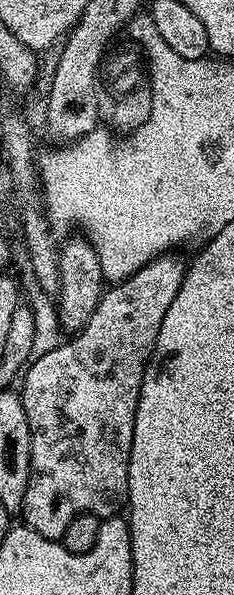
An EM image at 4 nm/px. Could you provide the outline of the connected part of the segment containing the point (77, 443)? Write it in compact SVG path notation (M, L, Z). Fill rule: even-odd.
M178 254L157 256L128 279L111 283L83 328L71 335L67 344L58 344L43 356L35 355L25 369L20 395L32 434L32 462L20 516L26 519L25 527L36 530L36 534L61 541L68 522L80 514L105 518L117 516L127 507L128 466L142 379L160 334L160 322L164 322L168 306L180 294L187 267L187 261Z

